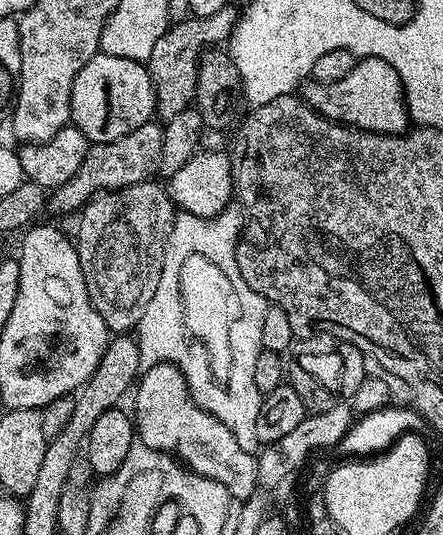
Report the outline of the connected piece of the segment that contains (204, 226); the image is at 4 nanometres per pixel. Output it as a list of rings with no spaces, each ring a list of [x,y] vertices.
[[[235,206],[226,207],[214,219],[203,219],[197,214],[180,211],[169,234],[157,290],[149,306],[145,306],[145,314],[141,314],[141,322],[137,329],[142,367],[149,369],[158,364],[175,364],[183,372],[193,402],[201,410],[211,412],[232,430],[240,430],[239,428],[254,430],[257,426],[261,393],[257,390],[257,382],[253,382],[253,374],[257,370],[257,354],[264,351],[261,332],[264,329],[269,301],[252,288],[243,286],[238,289],[237,311],[233,316],[231,334],[231,373],[225,377],[225,383],[220,382],[213,374],[203,343],[187,330],[181,302],[181,266],[185,266],[185,262],[191,256],[202,256],[206,248],[219,248],[219,244],[223,244],[223,252],[227,252],[229,257],[228,276],[238,277],[239,267],[235,248],[239,244],[239,233],[242,232],[244,223],[244,213]]]

